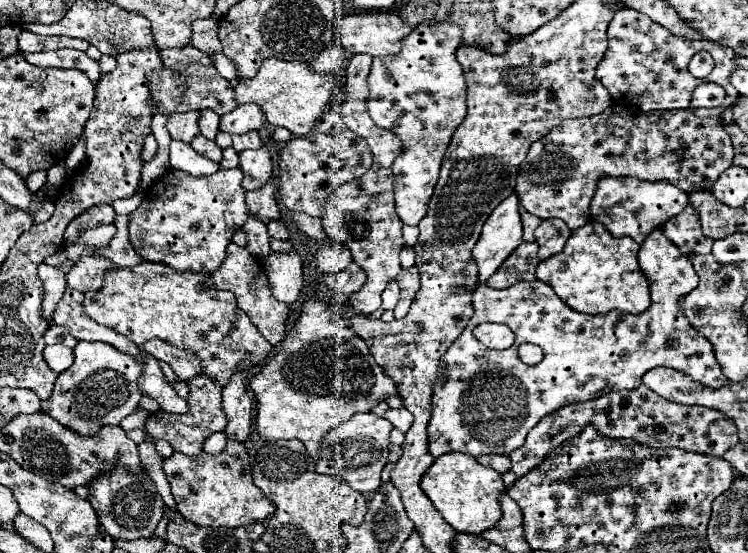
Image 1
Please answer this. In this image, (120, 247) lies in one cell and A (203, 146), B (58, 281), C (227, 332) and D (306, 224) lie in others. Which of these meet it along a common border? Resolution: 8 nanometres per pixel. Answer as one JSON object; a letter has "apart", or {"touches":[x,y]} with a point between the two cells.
{"A":"apart","B":"apart","C":{"touches":[129,266]},"D":"apart"}

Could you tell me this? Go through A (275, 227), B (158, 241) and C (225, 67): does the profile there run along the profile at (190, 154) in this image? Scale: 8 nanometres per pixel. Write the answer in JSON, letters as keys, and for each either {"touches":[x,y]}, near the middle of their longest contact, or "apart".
{"A":"apart","B":{"touches":[193,174]},"C":"apart"}

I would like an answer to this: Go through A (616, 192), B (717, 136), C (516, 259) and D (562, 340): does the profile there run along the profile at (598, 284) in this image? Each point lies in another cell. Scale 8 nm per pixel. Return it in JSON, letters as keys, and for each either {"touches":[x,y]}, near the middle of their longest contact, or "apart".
{"A":{"touches":[612,234]},"B":{"touches":[580,227]},"C":{"touches":[536,269]},"D":{"touches":[614,309]}}

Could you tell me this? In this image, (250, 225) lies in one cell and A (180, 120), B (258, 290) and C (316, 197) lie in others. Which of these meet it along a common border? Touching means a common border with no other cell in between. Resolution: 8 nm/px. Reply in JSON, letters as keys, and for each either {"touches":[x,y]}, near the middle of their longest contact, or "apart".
{"A":"apart","B":{"touches":[253,252]},"C":"apart"}

